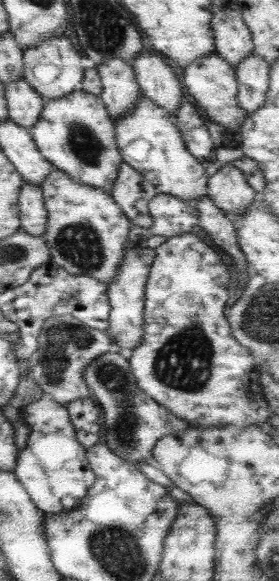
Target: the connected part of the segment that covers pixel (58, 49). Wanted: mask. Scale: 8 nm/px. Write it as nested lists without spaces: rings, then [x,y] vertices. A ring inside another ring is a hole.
[[[56,35],[42,40],[35,47],[20,48],[22,52],[22,79],[42,98],[61,97],[82,90],[83,71],[79,66],[83,57],[79,49],[71,44],[67,36]]]

